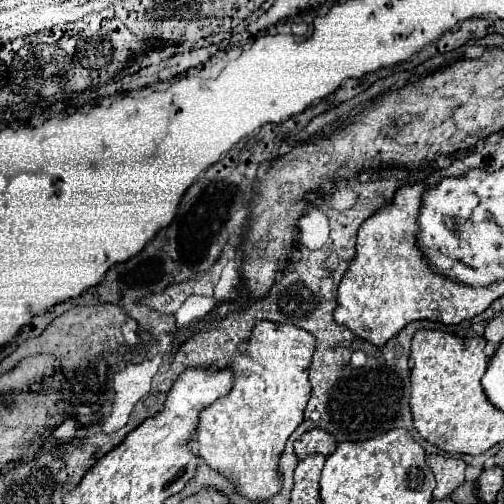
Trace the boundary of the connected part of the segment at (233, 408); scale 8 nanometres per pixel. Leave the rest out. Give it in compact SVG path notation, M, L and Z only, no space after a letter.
M258 322L246 342L246 350L236 354L230 364L234 374L232 390L200 414L194 430L198 454L228 476L240 494L250 500L266 500L282 488L276 464L288 436L304 420L304 408L310 400L308 368L314 348L314 336L294 324Z

